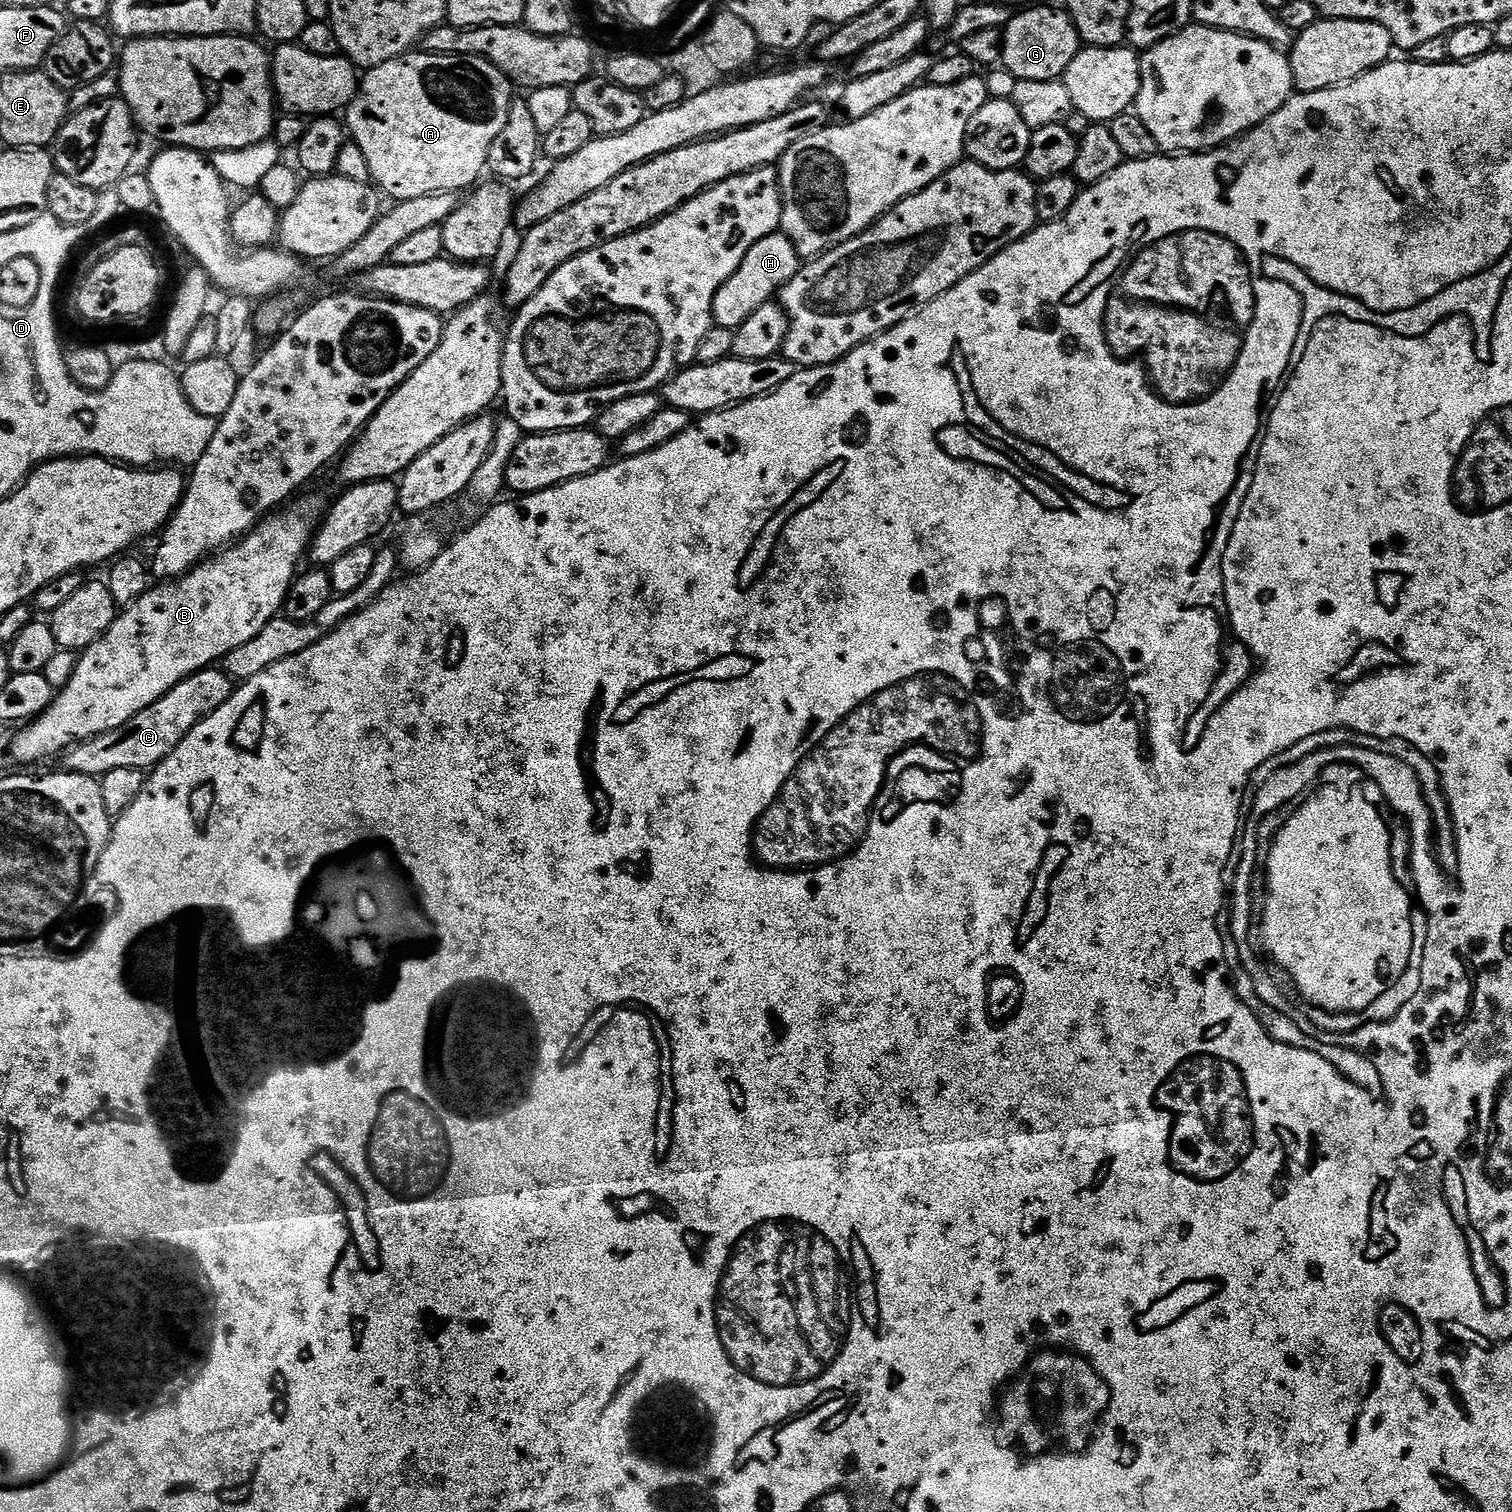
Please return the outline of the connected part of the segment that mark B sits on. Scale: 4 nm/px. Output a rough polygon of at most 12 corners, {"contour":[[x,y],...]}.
{"contour":[[301,495],[157,583],[17,731],[36,764],[118,730],[283,609]]}

